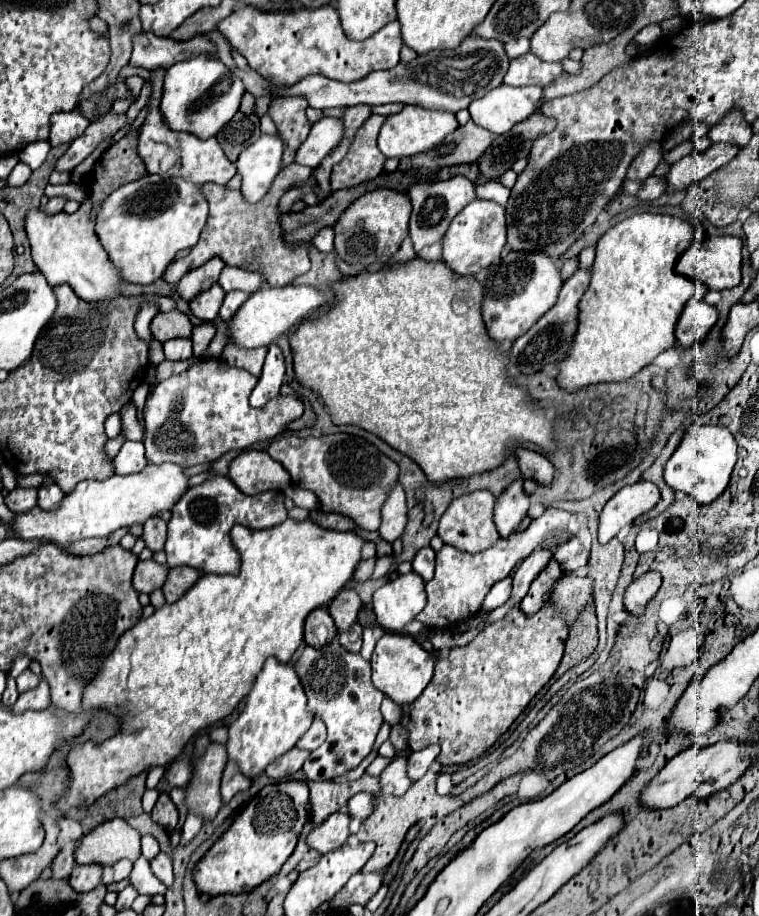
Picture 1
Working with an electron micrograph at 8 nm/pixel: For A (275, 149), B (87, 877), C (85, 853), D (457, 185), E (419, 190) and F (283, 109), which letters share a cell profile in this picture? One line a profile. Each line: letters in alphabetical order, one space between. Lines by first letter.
A
B
C
D E
F

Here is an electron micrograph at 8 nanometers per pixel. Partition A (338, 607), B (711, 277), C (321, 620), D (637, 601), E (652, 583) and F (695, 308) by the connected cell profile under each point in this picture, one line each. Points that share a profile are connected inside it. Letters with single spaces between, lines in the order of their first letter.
A
B
C
D E
F

